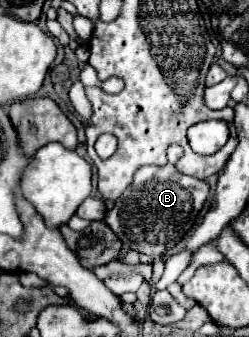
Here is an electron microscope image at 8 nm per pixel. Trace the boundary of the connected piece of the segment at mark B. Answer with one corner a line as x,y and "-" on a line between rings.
174,165
142,167
126,193
106,211
104,221
120,237
124,247
148,253
154,259
170,251
194,225
204,201
208,197
206,181
186,177
176,171

